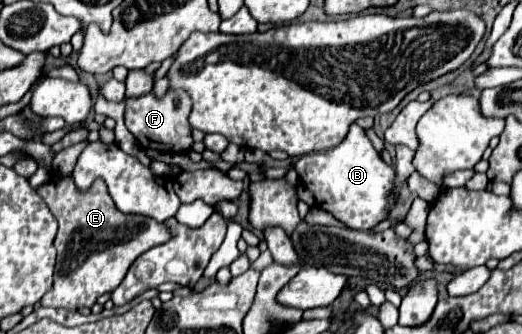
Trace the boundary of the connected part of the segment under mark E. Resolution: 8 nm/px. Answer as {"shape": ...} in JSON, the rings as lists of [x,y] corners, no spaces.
{"shape":[[[55,174],[51,182],[41,186],[37,192],[59,222],[59,232],[55,238],[57,274],[53,288],[45,294],[41,306],[55,306],[67,310],[77,310],[81,306],[91,308],[101,294],[113,292],[121,284],[137,256],[171,238],[171,232],[165,224],[159,224],[147,216],[119,212],[113,200],[107,198],[109,194],[101,180],[95,182],[93,190],[81,194],[79,190],[75,190],[71,176],[59,178]]]}

